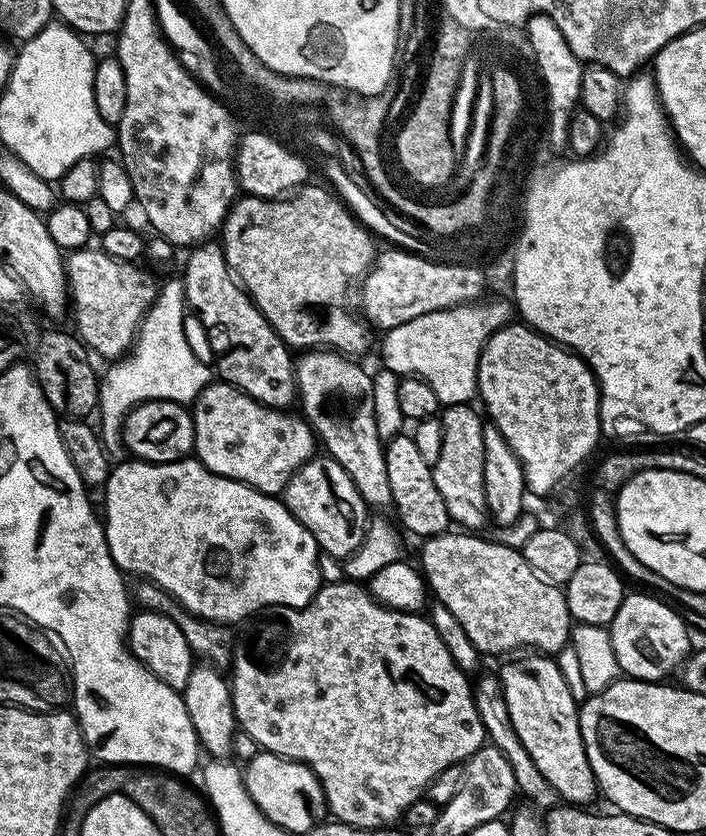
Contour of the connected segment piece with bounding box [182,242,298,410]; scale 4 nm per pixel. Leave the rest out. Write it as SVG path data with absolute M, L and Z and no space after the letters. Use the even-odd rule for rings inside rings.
M205 242L193 247L184 264L184 302L189 309L196 311L196 316L208 327L208 344L216 355L215 371L219 379L226 384L232 384L240 388L250 398L254 398L259 404L268 408L279 408L281 410L291 409L297 403L298 393L296 391L296 370L294 367L294 356L284 339L266 322L262 310L254 306L247 292L240 286L240 281L233 276L228 268L224 257L223 247L216 242Z

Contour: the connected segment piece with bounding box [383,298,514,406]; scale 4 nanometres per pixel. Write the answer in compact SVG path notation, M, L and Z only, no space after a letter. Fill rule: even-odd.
M489 298L481 299L475 304L459 304L453 308L446 310L434 310L430 314L422 314L418 318L410 318L410 322L402 322L402 326L394 326L387 329L383 333L384 336L384 364L392 372L397 372L397 377L403 378L406 376L417 376L420 380L425 380L427 384L434 390L434 394L438 394L441 405L447 406L450 404L472 404L477 399L478 389L476 386L476 379L478 378L478 366L480 365L480 355L486 346L486 342L492 335L500 328L505 328L507 324L513 319L514 308L511 303L508 304L504 300L488 300Z

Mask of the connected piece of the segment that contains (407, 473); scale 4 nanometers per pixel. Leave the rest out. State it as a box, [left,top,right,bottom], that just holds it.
[384,435,450,538]

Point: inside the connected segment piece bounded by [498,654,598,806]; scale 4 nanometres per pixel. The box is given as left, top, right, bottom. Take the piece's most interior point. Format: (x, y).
(544, 712)

